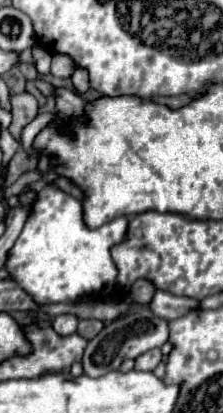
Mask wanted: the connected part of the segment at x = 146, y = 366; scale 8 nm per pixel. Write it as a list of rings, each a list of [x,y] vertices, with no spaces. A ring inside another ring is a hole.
[[[151,349],[135,359],[135,369],[137,371],[153,371],[161,363],[161,359],[163,359],[161,349]]]

